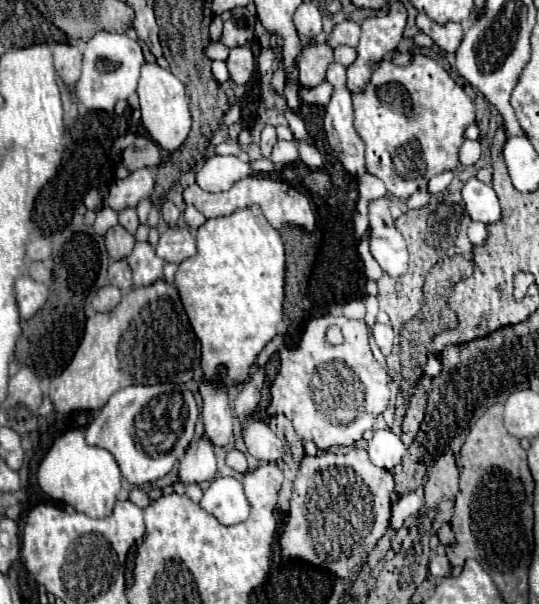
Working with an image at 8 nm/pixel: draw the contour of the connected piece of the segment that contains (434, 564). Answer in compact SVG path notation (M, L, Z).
M436 553L432 555L430 559L430 565L428 565L428 571L432 577L436 579L442 579L442 577L448 577L450 575L450 561L444 553Z

